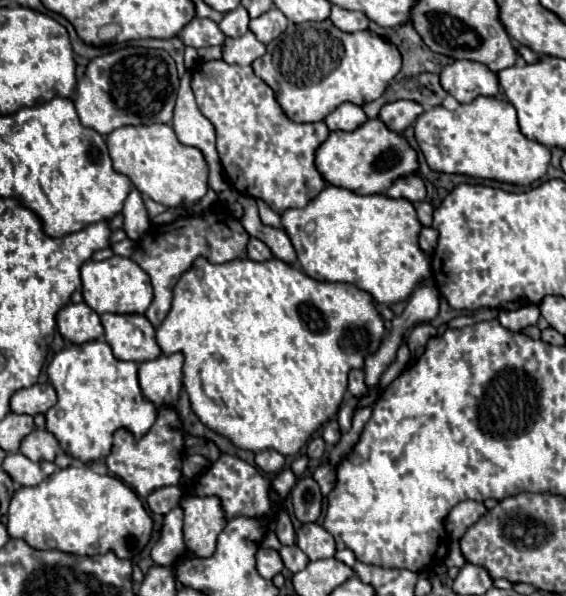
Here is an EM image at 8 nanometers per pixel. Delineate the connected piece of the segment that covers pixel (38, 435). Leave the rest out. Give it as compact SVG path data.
M35 430L21 440L21 446L17 452L27 456L33 462L39 462L39 460L53 462L53 458L59 452L59 444L47 430Z

